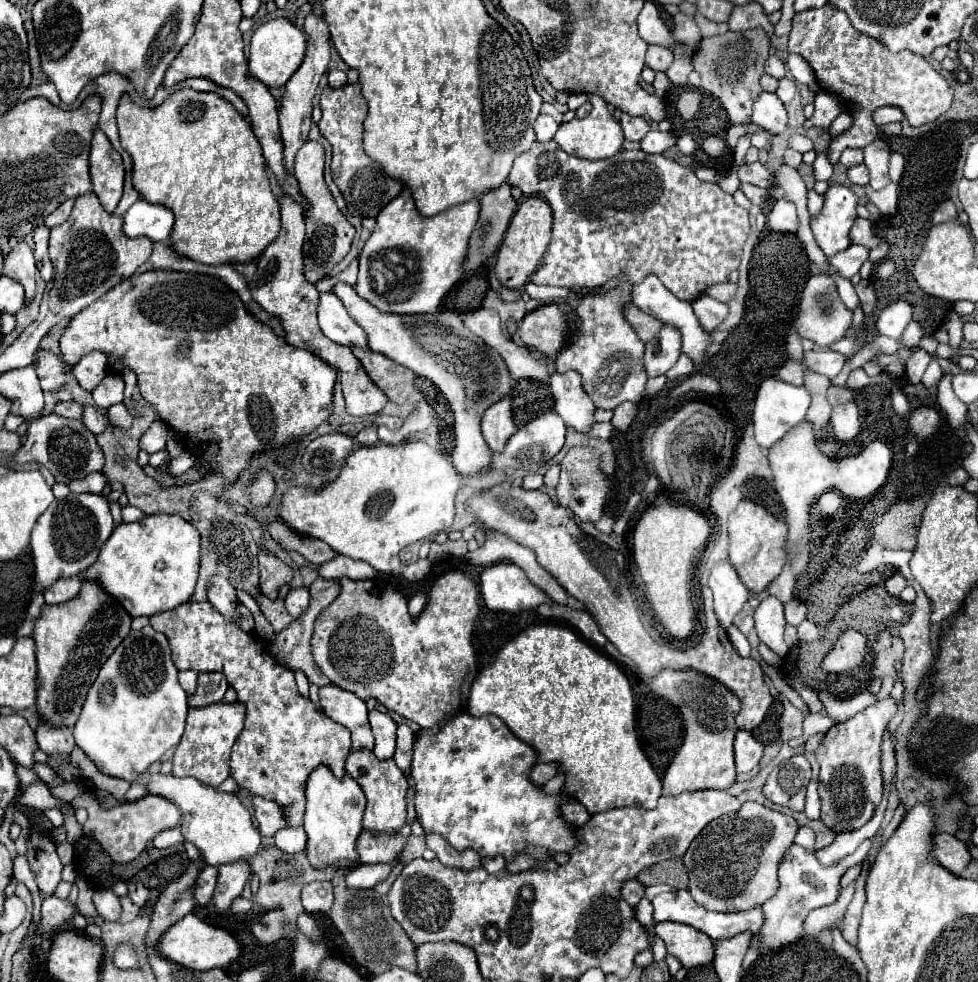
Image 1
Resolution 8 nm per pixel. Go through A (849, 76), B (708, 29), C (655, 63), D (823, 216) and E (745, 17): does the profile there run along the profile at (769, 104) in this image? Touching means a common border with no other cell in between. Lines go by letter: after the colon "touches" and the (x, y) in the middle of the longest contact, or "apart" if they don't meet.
A: apart
B: apart
C: apart
D: apart
E: apart

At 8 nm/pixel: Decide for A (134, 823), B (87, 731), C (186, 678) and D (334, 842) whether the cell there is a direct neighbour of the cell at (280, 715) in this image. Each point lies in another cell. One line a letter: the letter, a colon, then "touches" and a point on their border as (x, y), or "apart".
A: apart
B: touches (168, 644)
C: touches (189, 669)
D: touches (306, 785)

